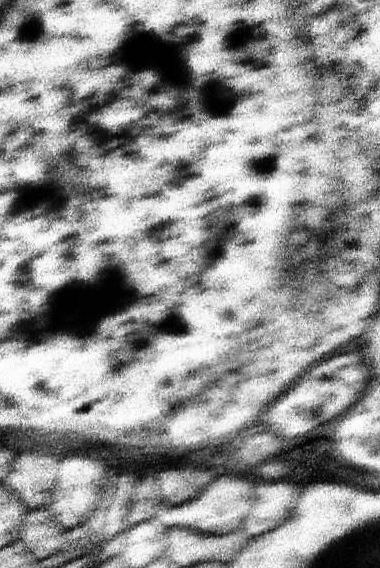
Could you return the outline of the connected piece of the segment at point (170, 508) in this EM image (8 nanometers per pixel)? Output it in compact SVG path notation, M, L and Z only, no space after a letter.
M228 474L228 476L216 478L206 488L206 492L202 492L194 500L189 500L184 504L170 504L168 500L162 500L156 512L158 512L161 524L166 526L188 528L210 535L223 535L233 533L236 528L240 528L246 514L250 512L250 508L253 508L252 494L254 494L252 482L246 482L240 476Z

